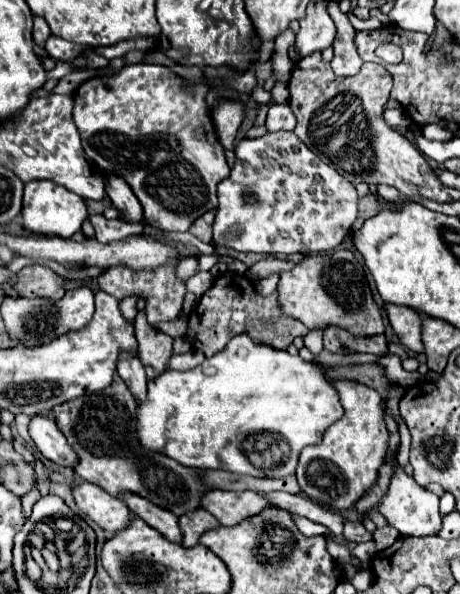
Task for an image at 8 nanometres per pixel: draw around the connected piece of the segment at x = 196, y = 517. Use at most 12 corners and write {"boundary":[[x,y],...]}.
{"boundary":[[205,509],[179,519],[183,547],[195,547],[205,531],[221,523]]}

